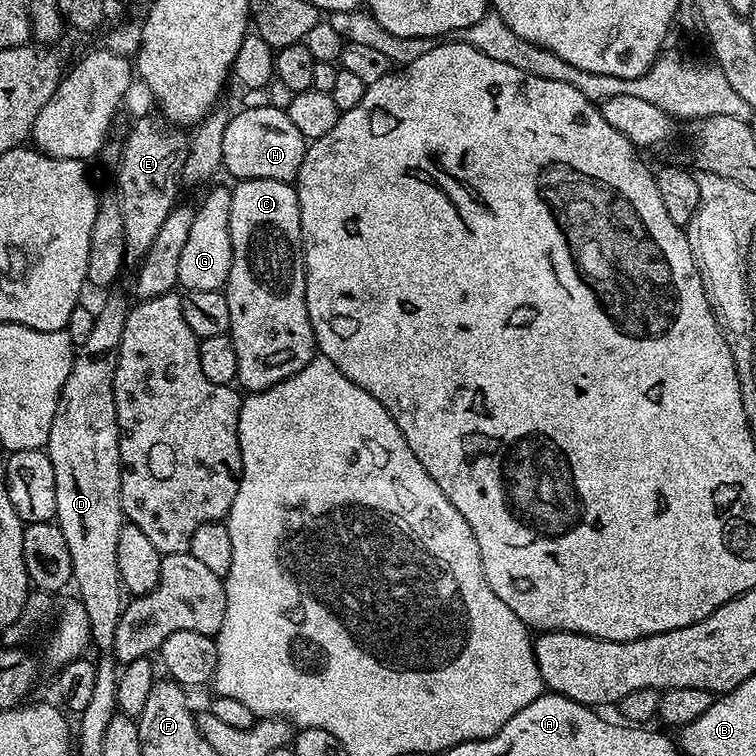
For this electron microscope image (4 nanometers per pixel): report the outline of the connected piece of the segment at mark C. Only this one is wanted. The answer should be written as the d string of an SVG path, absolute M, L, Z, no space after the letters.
M266 178L241 180L235 186L230 198L232 265L224 297L230 302L230 335L238 354L236 380L251 394L298 374L318 349L306 310L304 247L295 187L287 180Z

